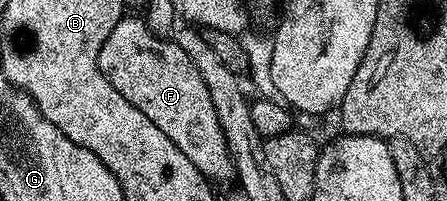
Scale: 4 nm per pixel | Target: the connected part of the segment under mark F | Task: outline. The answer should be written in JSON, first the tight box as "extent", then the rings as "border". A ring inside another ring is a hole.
{"extent":[99,16,235,184],"border":[[[124,16],[116,21],[113,32],[107,34],[105,44],[99,47],[99,71],[106,74],[113,88],[117,88],[117,92],[121,92],[121,96],[125,96],[125,100],[129,100],[133,108],[145,112],[145,116],[149,116],[149,120],[153,120],[153,124],[157,124],[157,128],[161,128],[161,132],[165,132],[165,136],[169,136],[169,140],[173,140],[173,144],[177,144],[177,148],[181,148],[181,152],[189,156],[191,163],[202,172],[204,178],[215,184],[235,178],[235,165],[221,132],[209,88],[205,88],[201,72],[197,72],[193,60],[185,56],[179,45],[151,33],[142,17]]]}

